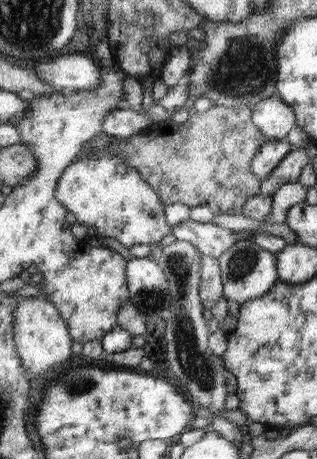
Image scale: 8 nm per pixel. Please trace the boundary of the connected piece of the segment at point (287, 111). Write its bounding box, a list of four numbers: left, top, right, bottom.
[253,93,299,142]

